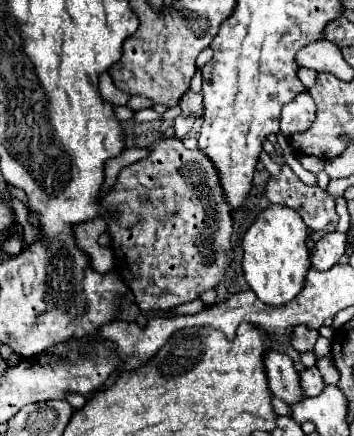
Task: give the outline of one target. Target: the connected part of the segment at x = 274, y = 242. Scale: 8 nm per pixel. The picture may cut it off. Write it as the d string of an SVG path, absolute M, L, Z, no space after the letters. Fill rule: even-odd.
M270 205L250 225L242 239L244 247L244 277L260 301L268 305L284 305L300 293L310 271L310 251L306 247L308 227L294 209L284 205Z

